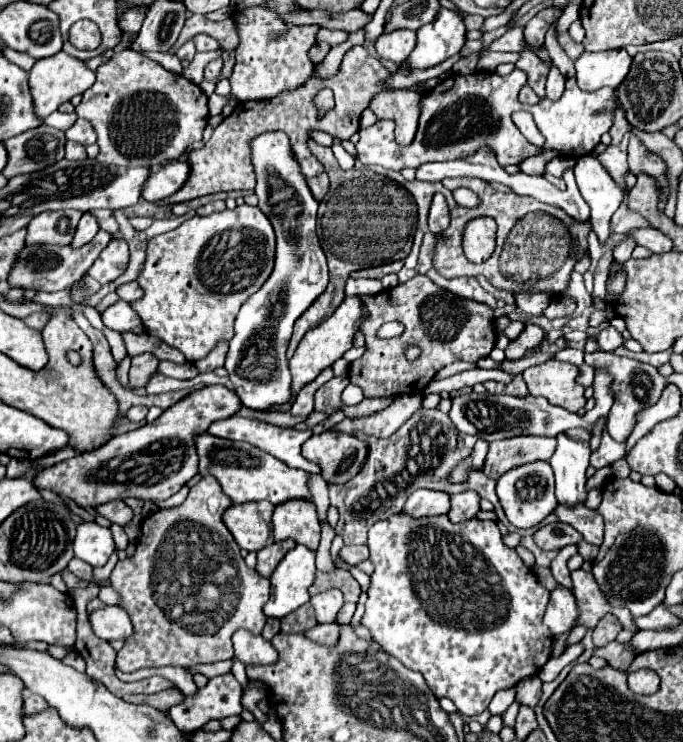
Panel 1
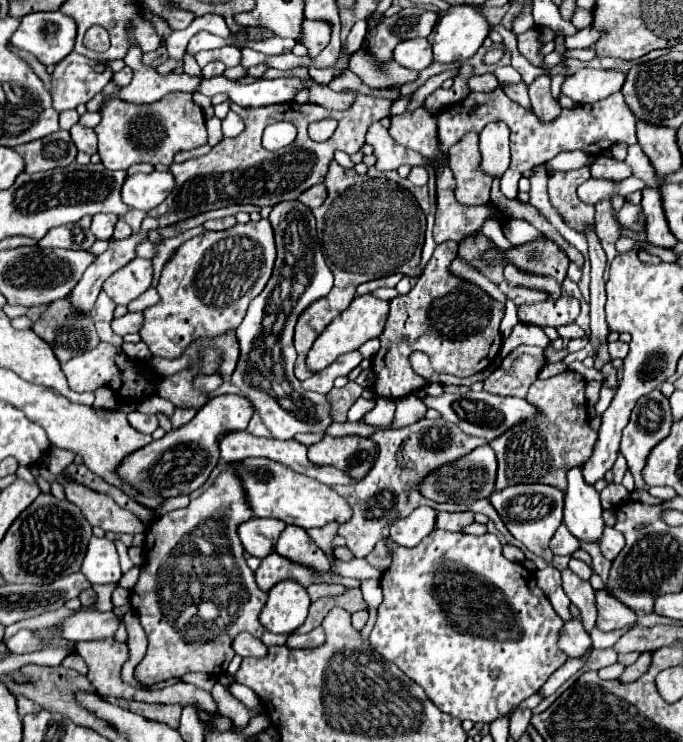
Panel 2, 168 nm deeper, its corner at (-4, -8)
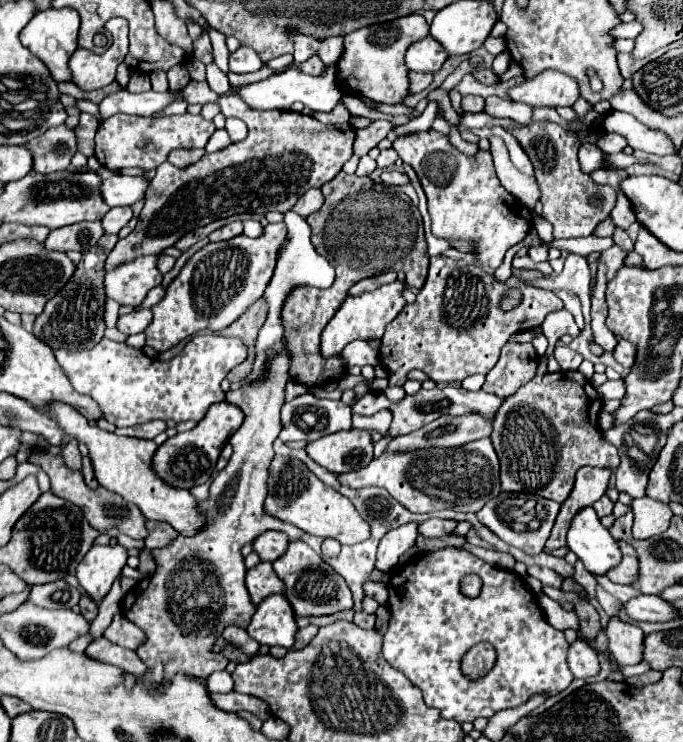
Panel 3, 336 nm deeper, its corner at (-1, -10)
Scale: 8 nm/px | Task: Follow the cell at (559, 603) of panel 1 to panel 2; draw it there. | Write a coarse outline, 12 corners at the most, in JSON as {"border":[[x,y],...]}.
{"border":[[578,618],[560,630],[560,650],[570,658],[590,652],[592,640]]}

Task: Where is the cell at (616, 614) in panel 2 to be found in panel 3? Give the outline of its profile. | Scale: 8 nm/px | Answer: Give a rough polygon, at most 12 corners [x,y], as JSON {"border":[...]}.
{"border":[[617,616],[605,628],[617,664],[643,660],[643,630]]}

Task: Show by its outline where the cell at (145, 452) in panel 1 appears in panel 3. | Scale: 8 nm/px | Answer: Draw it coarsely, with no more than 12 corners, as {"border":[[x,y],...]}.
{"border":[[213,404],[163,442],[151,470],[173,488],[205,484],[241,408]]}

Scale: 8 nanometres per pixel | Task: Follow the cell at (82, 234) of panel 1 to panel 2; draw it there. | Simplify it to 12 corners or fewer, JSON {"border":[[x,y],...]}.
{"border":[[96,214],[92,232],[98,240],[110,240],[116,214]]}

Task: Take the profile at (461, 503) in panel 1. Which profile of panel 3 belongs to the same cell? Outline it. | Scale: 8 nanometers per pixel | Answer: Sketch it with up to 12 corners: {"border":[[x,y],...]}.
{"border":[[429,518],[419,524],[425,538],[441,538],[457,528],[455,520]]}

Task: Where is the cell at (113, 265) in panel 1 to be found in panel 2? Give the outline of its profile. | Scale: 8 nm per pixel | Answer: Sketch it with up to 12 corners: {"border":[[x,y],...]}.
{"border":[[134,258],[104,282],[126,306],[152,284],[152,262]]}

